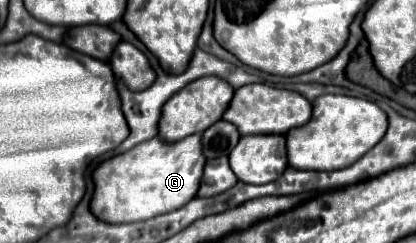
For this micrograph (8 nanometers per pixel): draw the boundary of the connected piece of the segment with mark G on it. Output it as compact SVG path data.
M191 135L175 143L163 141L161 137L143 141L141 145L103 161L95 169L91 209L109 223L135 223L171 213L197 195L205 163L201 135Z

